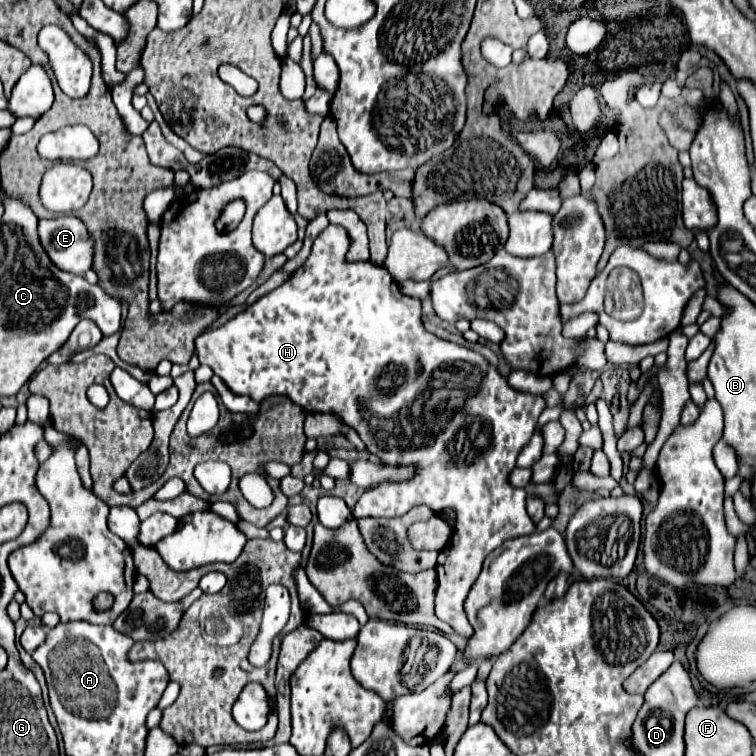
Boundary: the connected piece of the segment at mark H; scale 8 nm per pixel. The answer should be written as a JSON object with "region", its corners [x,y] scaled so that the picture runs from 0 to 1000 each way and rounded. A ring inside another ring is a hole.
{"region":[[[433,299],[414,320],[406,347],[388,360],[385,370],[343,394],[319,415],[311,415],[295,431],[263,444],[258,450],[261,471],[306,519],[329,524],[340,534],[364,521],[382,524],[406,548],[446,548],[478,577],[485,595],[501,603],[507,614],[533,611],[533,616],[550,616],[549,627],[536,638],[509,636],[488,646],[470,667],[467,683],[522,685],[554,667],[567,669],[575,680],[583,680],[586,675],[602,677],[602,706],[597,709],[594,722],[583,728],[578,743],[581,778],[575,810],[603,839],[623,844],[626,828],[618,820],[612,799],[636,757],[642,735],[668,714],[708,704],[708,693],[692,667],[697,653],[692,646],[679,646],[673,640],[673,627],[724,534],[716,521],[676,513],[655,484],[647,481],[644,492],[644,476],[636,468],[567,442],[557,429],[557,399],[533,392],[509,354],[491,347],[459,347],[460,328],[458,304],[450,299]]]}

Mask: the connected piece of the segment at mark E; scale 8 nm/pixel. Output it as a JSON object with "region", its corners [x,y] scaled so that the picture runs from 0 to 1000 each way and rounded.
{"region":[[[99,286],[52,291],[52,312],[73,352],[97,362],[112,362],[123,352],[126,320],[115,299]]]}

